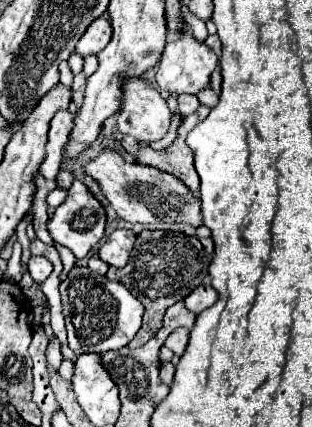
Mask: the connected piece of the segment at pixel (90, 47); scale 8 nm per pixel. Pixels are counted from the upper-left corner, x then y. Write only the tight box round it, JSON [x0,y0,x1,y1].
[75,17,113,55]

